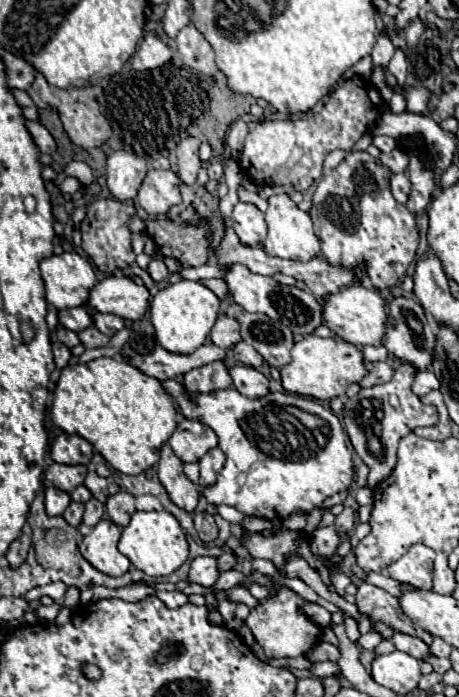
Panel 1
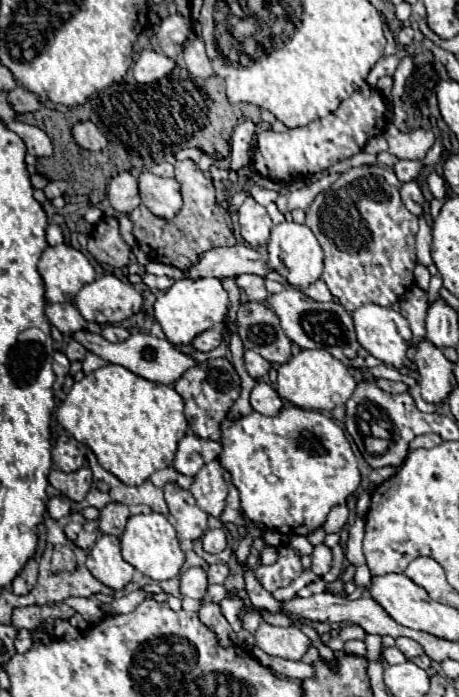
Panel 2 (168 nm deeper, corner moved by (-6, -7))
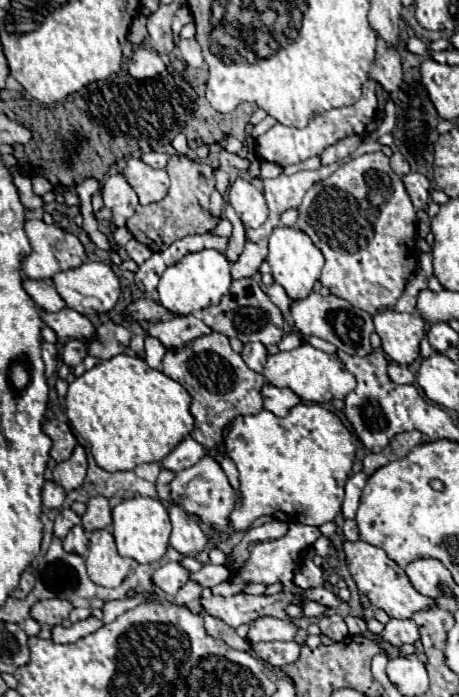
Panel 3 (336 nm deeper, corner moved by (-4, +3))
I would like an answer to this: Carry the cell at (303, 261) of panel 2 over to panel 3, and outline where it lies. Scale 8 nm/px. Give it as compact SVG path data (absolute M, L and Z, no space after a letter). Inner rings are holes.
M278 226L278 228L274 228L274 232L270 234L270 252L268 252L266 260L270 262L274 280L280 286L284 286L286 294L292 300L306 298L312 292L314 282L320 278L320 270L324 266L322 252L312 244L310 236L306 236L302 230L298 230L294 226Z

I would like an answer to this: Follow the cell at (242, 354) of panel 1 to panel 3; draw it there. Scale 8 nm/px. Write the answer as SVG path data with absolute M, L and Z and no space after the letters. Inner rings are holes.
M248 342L248 344L244 344L242 360L244 360L254 372L262 372L262 370L264 370L266 358L268 358L268 352L266 352L266 346L264 346L264 344L260 344L260 342Z

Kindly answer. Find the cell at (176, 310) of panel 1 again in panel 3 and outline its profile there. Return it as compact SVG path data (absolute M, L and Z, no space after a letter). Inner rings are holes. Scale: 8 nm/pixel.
M216 250L186 254L178 264L166 268L166 272L160 276L160 284L158 284L160 304L166 310L170 310L174 316L188 316L200 312L210 304L218 304L218 300L222 300L222 296L230 290L230 284L232 284L230 262L226 260L224 254Z

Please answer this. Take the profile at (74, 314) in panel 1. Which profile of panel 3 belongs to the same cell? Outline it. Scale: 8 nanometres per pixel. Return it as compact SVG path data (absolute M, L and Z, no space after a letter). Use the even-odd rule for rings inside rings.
M24 278L24 290L46 312L60 312L66 306L66 304L62 304L62 298L58 296L58 292L54 292L52 282Z

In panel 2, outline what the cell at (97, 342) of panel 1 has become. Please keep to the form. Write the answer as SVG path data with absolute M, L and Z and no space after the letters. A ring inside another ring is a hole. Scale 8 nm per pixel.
M88 352L86 358L84 358L84 362L82 362L82 370L84 370L84 374L90 374L90 372L102 368L104 364L106 364L106 362L102 362L102 358L96 358L92 352Z

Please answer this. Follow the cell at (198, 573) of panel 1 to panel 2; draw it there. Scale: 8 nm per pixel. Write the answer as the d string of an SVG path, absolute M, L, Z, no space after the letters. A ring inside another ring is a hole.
M188 568L186 572L182 572L182 576L180 576L182 596L202 600L204 594L206 594L206 588L208 588L208 580L204 578L202 568Z

